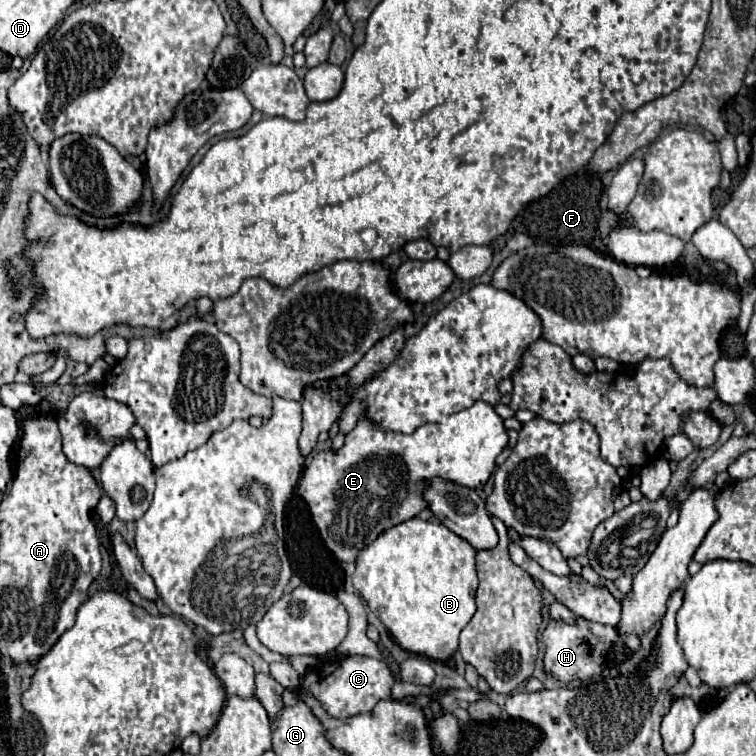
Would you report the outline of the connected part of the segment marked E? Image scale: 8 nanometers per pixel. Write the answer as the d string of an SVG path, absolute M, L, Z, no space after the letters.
M474 402L470 408L448 416L444 424L422 424L412 434L398 434L382 430L372 418L364 416L356 422L354 430L346 434L346 442L340 450L314 450L308 458L304 474L298 482L298 496L306 500L312 520L328 546L328 550L340 562L356 562L358 554L370 546L388 528L412 520L422 510L428 508L424 500L424 490L434 478L450 480L458 486L478 490L482 488L494 472L496 456L506 448L508 436L502 418L486 402Z

